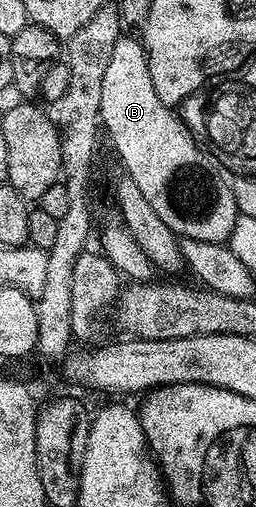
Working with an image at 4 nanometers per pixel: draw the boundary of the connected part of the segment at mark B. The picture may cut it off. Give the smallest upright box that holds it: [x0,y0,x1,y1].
[100,38,240,243]

